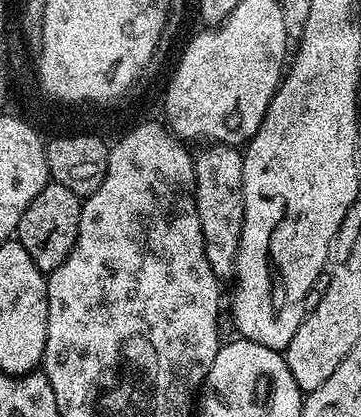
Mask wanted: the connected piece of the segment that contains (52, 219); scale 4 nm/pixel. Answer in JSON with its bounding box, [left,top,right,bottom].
[16,182,82,272]

